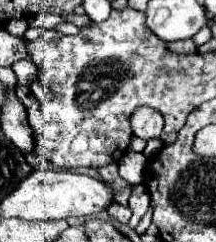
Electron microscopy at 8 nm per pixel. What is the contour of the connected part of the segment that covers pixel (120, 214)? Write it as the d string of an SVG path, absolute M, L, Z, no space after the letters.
M114 204L114 206L110 206L110 208L108 208L108 214L110 214L110 218L118 220L120 224L128 224L128 220L130 220L130 216L132 216L130 208L126 208L126 206L120 206L120 204Z

